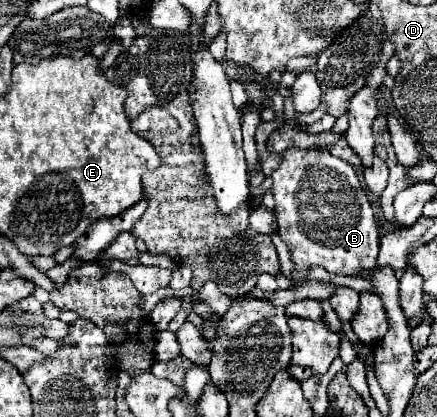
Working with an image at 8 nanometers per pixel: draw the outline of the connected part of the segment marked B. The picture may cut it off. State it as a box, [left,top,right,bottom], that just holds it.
[270,145,380,283]

